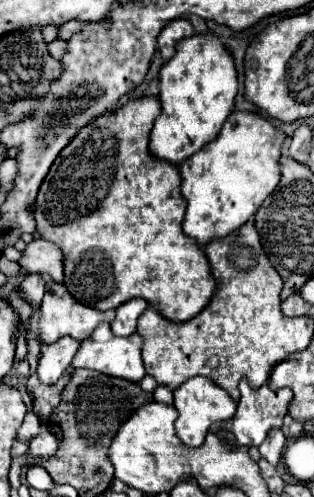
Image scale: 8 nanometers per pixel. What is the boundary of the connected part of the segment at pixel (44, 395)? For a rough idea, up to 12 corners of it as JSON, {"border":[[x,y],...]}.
{"border":[[36,374],[28,378],[34,394],[34,412],[42,420],[50,418],[60,402],[60,392],[70,376],[56,384],[42,384]]}

